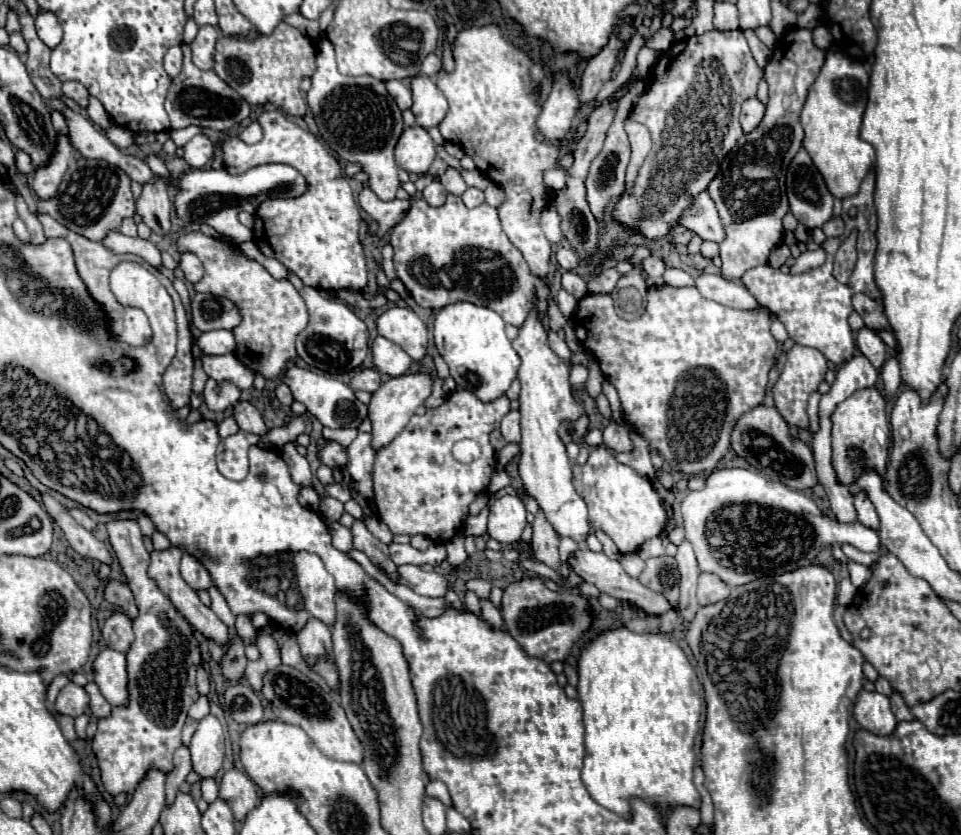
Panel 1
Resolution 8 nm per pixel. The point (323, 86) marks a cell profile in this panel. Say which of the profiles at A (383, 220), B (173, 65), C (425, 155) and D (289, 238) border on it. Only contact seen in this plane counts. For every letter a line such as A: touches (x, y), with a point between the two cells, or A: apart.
A: touches (377, 195)
B: apart
C: touches (394, 149)
D: touches (331, 150)

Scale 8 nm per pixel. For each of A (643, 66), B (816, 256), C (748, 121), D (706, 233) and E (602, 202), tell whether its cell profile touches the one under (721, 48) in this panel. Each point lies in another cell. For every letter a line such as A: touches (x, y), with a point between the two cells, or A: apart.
A: touches (653, 67)
B: apart
C: touches (740, 112)
D: touches (689, 205)
E: touches (618, 197)

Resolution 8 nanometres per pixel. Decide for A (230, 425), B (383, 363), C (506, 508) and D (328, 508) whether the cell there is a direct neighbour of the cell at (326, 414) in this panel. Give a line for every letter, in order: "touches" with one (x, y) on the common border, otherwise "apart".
A: apart
B: apart
C: apart
D: apart

